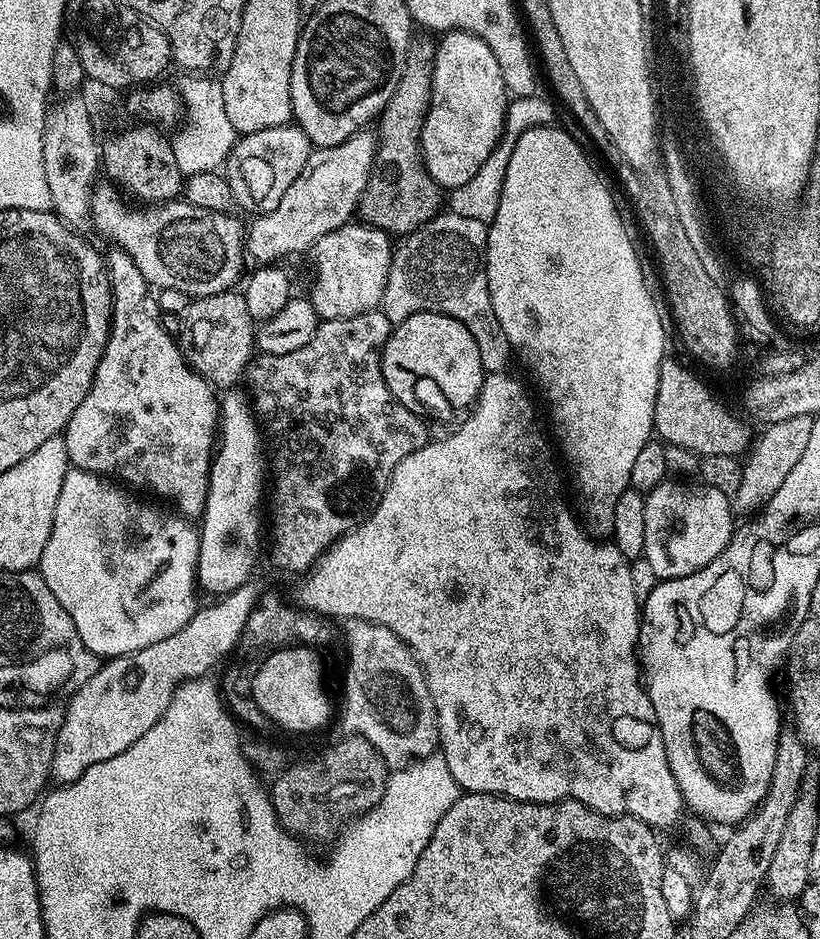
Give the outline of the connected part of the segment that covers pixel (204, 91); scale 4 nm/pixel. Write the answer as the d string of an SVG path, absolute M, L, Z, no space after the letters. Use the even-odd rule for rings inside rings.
M204 74L181 75L178 91L183 115L186 117L184 127L188 136L180 140L180 163L178 170L185 177L203 172L214 172L223 169L226 159L231 155L232 147L236 144L238 133L230 126L230 117L226 114L226 105L222 102L222 86L220 80L207 80ZM188 116L188 118L187 118Z

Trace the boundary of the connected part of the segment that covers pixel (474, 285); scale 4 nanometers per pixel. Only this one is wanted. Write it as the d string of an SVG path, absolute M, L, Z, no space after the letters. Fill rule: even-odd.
M447 210L441 211L430 222L426 222L416 232L410 232L407 236L399 241L398 247L392 253L392 265L390 266L390 274L386 278L386 290L384 291L384 302L382 310L386 314L386 318L394 326L401 324L406 318L410 318L414 314L422 314L423 312L437 312L438 314L446 314L450 318L454 318L458 322L462 322L462 326L466 326L466 330L470 330L470 334L474 334L474 342L478 342L478 354L482 358L482 366L485 373L503 372L509 366L508 359L513 359L514 353L510 342L506 338L506 333L502 331L502 326L498 326L498 314L494 314L494 306L490 302L490 290L488 289L488 225L482 222L474 222L474 218L462 218L462 214L454 214Z

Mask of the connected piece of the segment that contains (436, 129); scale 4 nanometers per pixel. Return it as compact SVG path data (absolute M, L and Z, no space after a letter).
M459 30L443 33L439 37L436 56L432 59L432 97L420 131L420 158L424 161L424 169L430 174L430 178L434 178L441 189L466 186L466 182L470 182L470 178L478 174L482 162L490 158L490 150L494 150L504 132L504 115L509 99L510 93L504 85L498 58L494 58L494 50L490 50L490 46L482 42L482 38Z

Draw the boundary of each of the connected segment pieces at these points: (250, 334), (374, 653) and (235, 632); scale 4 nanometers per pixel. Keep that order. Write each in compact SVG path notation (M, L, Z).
M229 290L197 296L184 311L178 343L188 365L217 390L232 390L241 383L254 359L257 325L250 318L243 291Z
M351 618L345 619L343 624L344 640L348 643L348 665L344 668L344 724L348 727L347 731L366 738L366 742L370 742L370 746L374 746L374 750L378 750L378 754L383 758L384 763L392 770L406 768L409 764L415 764L417 760L424 760L426 757L433 755L440 743L438 718L434 710L434 698L430 698L430 686L426 686L426 678L424 672L420 669L420 664L416 661L415 652L402 642L402 638L398 638L389 628L381 624Z
M249 582L238 586L238 590L221 596L215 602L208 602L205 606L197 607L196 612L178 630L178 634L170 634L170 638L162 638L162 642L154 642L154 646L146 646L146 650L131 652L125 656L113 656L105 659L100 668L81 688L77 688L71 693L69 704L64 708L64 721L61 729L58 730L57 744L54 750L51 764L51 779L57 785L63 786L73 784L90 766L98 762L106 762L106 758L114 758L114 754L122 754L150 726L154 726L166 714L166 706L174 698L177 688L188 680L198 680L209 675L211 668L216 668L228 655L237 651L237 644L240 638L240 632L246 626L247 619L255 610L262 595L262 588L256 585L256 582Z

